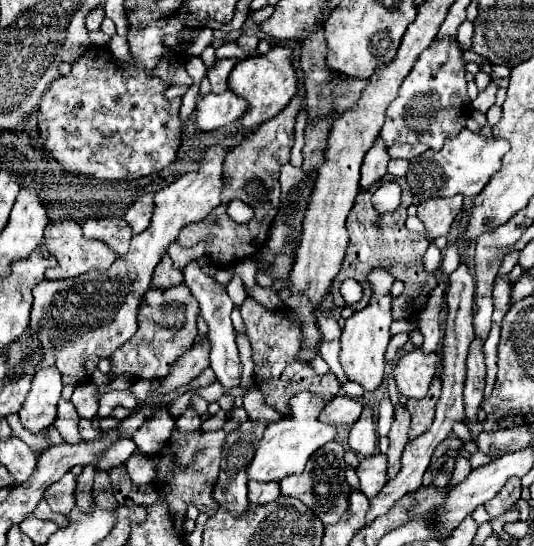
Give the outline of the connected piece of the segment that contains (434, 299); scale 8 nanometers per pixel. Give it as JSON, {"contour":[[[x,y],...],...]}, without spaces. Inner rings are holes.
{"contour":[[[437,272],[436,279],[439,280],[439,286],[429,294],[429,300],[425,308],[417,314],[417,328],[425,336],[423,342],[423,352],[437,352],[441,346],[441,330],[439,330],[439,312],[443,306],[443,292],[445,292],[445,278],[441,272]]]}

